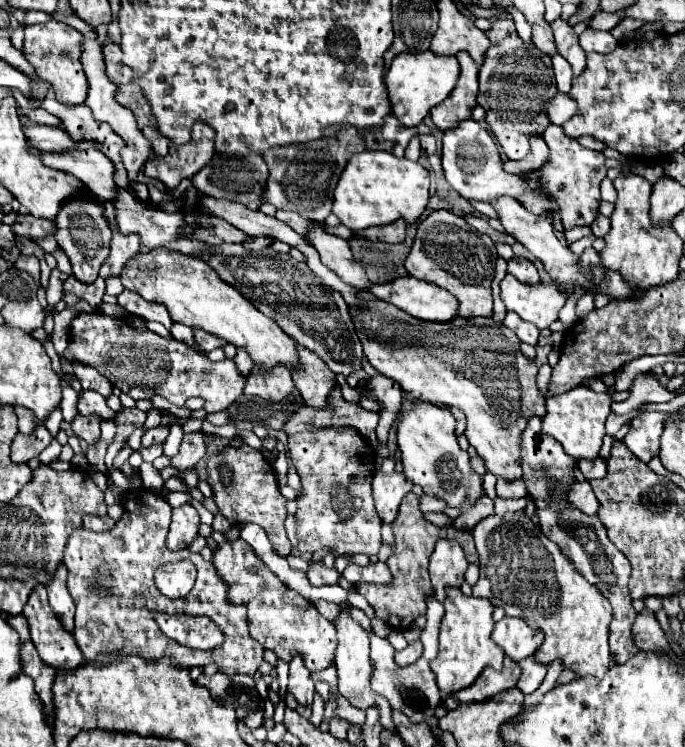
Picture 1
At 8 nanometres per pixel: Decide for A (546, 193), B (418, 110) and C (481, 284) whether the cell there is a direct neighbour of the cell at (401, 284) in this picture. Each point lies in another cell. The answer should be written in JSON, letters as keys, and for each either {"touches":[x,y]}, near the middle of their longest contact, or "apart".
{"A":"apart","B":"apart","C":{"touches":[438,286]}}

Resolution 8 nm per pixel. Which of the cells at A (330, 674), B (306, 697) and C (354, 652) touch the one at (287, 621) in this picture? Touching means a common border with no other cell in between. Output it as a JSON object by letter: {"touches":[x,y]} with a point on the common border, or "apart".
{"A":{"touches":[324,669]},"B":{"touches":[303,659]},"C":{"touches":[337,642]}}

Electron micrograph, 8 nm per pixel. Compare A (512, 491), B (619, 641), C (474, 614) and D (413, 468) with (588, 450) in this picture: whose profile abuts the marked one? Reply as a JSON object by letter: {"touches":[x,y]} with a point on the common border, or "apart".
{"A":"apart","B":{"touches":[557,440]},"C":"apart","D":"apart"}

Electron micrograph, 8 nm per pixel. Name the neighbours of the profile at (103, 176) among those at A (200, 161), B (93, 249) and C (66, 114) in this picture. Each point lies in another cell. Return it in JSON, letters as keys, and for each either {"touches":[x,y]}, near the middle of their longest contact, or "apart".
{"A":"apart","B":{"touches":[97,198]},"C":{"touches":[114,166]}}

